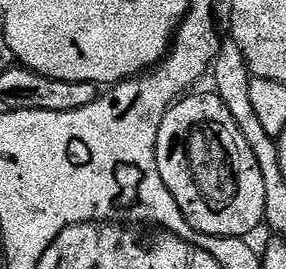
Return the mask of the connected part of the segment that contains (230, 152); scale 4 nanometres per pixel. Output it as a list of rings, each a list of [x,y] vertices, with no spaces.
[[[189,93],[178,99],[159,125],[159,177],[163,177],[163,185],[171,189],[171,197],[175,197],[183,217],[187,217],[194,231],[220,239],[245,239],[257,226],[265,223],[267,189],[263,189],[263,173],[259,173],[259,161],[255,161],[251,145],[247,145],[243,133],[239,133],[239,125],[235,125],[235,117],[231,117],[227,105],[223,105],[216,93],[197,94]]]

